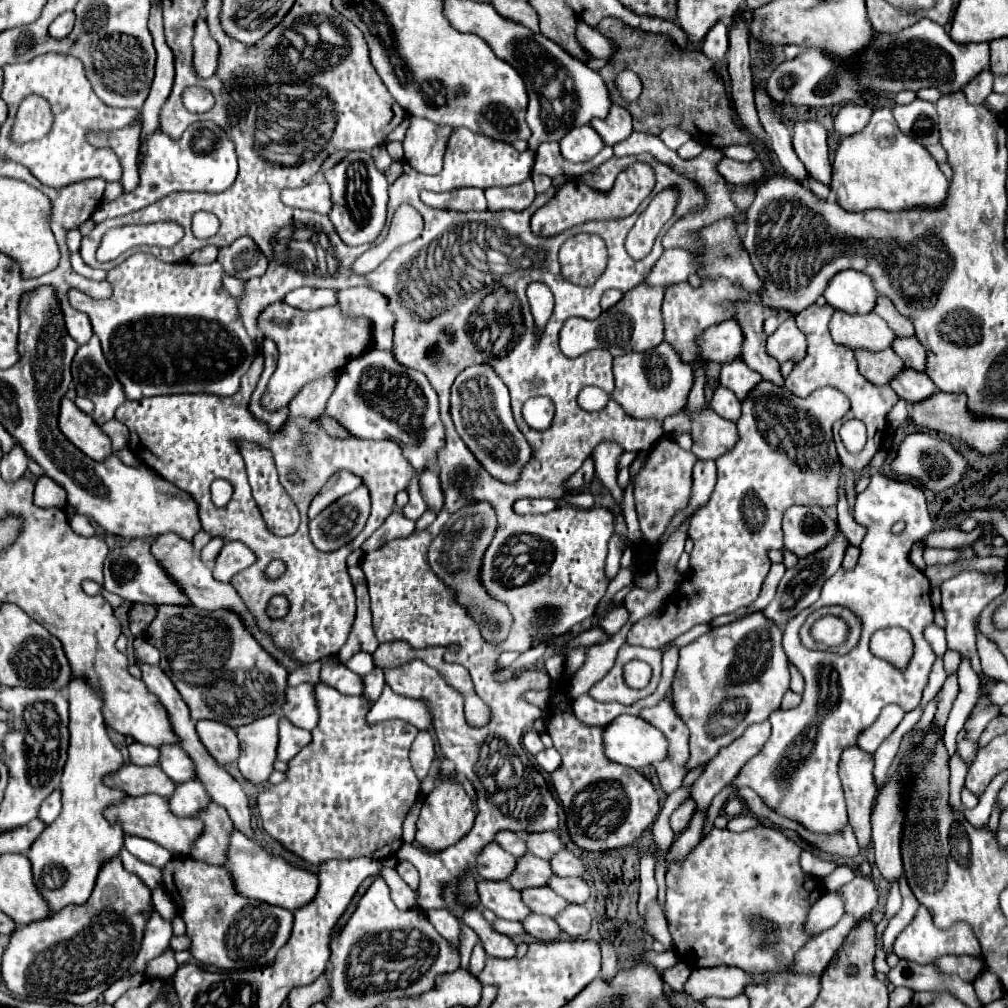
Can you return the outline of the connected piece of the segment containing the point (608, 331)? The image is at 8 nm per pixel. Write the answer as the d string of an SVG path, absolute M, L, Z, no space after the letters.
M641 283L635 287L635 291L627 291L623 299L609 307L607 311L601 311L599 319L579 319L571 317L561 327L561 351L567 357L579 357L591 349L607 349L613 357L623 355L629 351L647 351L663 341L663 315L661 315L661 301L663 301L663 287L647 287Z

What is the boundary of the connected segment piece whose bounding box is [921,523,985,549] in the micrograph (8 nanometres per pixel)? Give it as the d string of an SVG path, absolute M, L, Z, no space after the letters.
M978 523L975 531L971 531L971 533L963 533L957 527L943 527L943 529L931 531L921 541L925 543L925 547L949 547L951 549L951 547L957 547L963 543L975 543L977 537L983 533L984 527L982 523Z

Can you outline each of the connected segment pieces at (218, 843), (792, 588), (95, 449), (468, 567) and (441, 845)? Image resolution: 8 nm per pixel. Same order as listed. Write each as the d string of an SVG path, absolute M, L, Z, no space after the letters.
M209 803L203 811L199 811L199 819L203 821L203 835L191 847L191 859L199 859L203 863L219 865L225 859L225 851L229 847L229 835L235 829L227 809L217 803Z
M839 531L839 539L835 539L835 543L827 543L827 547L819 549L815 555L809 555L807 559L799 559L799 563L795 567L791 567L791 569L785 571L785 575L783 575L779 587L777 587L775 599L769 603L769 607L765 607L763 613L783 629L785 623L791 617L795 617L799 611L807 609L809 605L813 605L819 599L823 583L841 567L841 561L843 561L843 555L845 555L847 547L849 547L849 541Z
M63 397L59 405L59 429L77 449L81 449L91 459L103 461L107 455L111 455L111 441L107 435L95 427L91 415L83 413L67 397Z
M477 503L475 507L465 507L451 515L451 519L445 523L441 533L435 537L435 541L429 547L429 565L435 571L439 579L443 579L447 585L455 587L459 603L467 605L475 617L475 621L481 627L483 639L491 643L499 643L507 637L507 631L511 627L511 613L509 609L499 601L489 601L487 593L477 581L479 565L483 551L493 539L495 531L495 513L487 503Z
M439 781L439 785L425 797L421 807L421 817L417 821L417 835L415 841L429 851L443 851L449 845L457 843L463 835L467 835L473 827L475 811L469 795L465 793L463 785L453 781Z

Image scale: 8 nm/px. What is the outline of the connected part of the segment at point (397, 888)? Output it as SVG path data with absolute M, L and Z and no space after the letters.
M383 867L383 871L381 871L381 877L385 879L385 883L389 885L389 889L391 889L391 899L393 899L393 903L399 907L399 909L411 909L411 907L415 907L417 905L417 895L415 895L415 891L411 891L407 885L405 885L405 881L399 877L399 873L397 873L397 869L395 867Z

